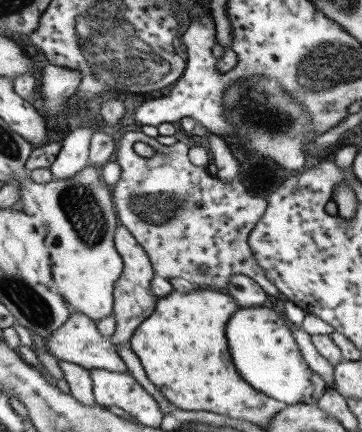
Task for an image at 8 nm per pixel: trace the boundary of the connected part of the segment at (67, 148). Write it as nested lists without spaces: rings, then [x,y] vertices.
[[[93,126],[76,128],[63,139],[59,154],[50,166],[54,179],[75,177],[88,165],[89,142],[98,129],[102,128]]]

